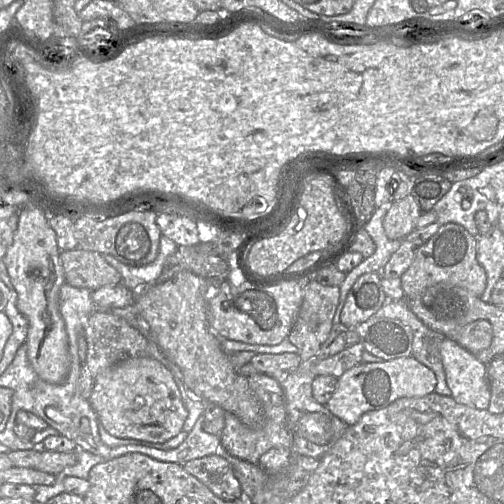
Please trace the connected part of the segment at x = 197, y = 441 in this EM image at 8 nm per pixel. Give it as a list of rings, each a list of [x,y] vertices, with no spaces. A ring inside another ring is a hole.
[[[202,414],[186,439],[175,449],[161,450],[148,446],[127,445],[124,448],[109,452],[108,460],[127,453],[138,452],[159,461],[184,465],[192,459],[213,455],[220,445],[220,437],[206,432],[203,429],[203,422],[204,416]]]

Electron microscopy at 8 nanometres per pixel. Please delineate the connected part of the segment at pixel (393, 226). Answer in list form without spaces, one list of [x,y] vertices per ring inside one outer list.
[[[408,194],[403,199],[392,202],[383,219],[383,228],[386,236],[390,240],[403,240],[416,228],[416,221],[421,214],[422,210],[419,203],[412,194]]]

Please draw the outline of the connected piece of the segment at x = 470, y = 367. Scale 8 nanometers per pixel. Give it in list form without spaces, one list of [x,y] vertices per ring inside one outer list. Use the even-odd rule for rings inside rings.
[[[449,338],[441,342],[428,341],[428,352],[432,356],[440,356],[451,397],[457,403],[475,409],[488,408],[487,365]]]

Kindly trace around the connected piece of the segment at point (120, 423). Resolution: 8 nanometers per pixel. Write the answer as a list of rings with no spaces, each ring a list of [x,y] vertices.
[[[149,356],[120,361],[95,379],[88,401],[112,436],[164,443],[182,431],[188,411],[172,373]]]

